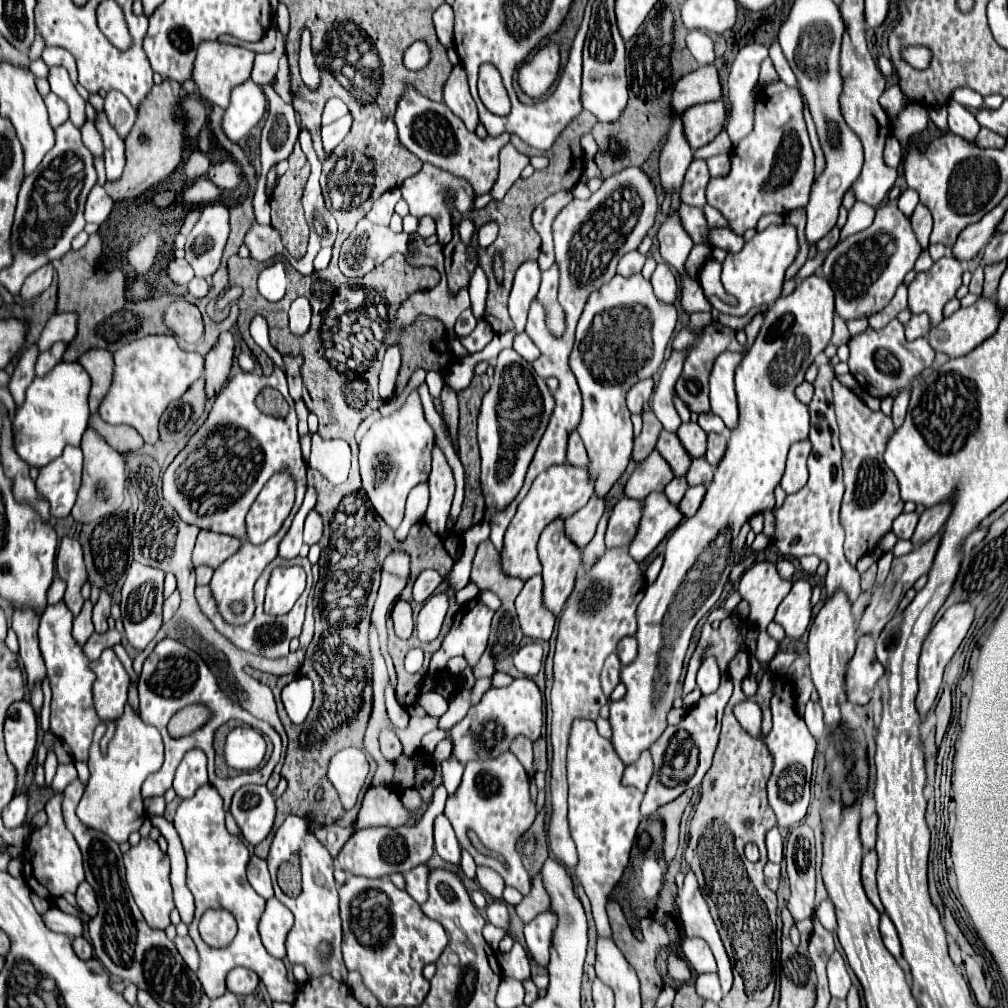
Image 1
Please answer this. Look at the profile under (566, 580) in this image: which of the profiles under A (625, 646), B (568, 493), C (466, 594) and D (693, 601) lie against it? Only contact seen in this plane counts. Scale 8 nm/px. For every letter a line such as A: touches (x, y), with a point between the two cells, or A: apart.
A: apart
B: touches (538, 541)
C: apart
D: apart

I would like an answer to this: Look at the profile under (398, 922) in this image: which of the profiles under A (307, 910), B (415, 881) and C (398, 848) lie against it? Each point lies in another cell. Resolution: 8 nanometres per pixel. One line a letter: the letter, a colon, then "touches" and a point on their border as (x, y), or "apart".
A: touches (341, 930)
B: touches (412, 897)
C: touches (368, 877)

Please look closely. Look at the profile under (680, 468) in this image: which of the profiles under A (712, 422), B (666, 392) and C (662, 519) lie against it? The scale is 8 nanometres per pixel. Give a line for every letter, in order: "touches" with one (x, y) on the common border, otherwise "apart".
A: apart
B: touches (669, 430)
C: apart

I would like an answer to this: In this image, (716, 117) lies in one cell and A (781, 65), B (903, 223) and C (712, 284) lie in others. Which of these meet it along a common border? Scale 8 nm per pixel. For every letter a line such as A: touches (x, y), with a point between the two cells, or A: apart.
A: apart
B: apart
C: apart

